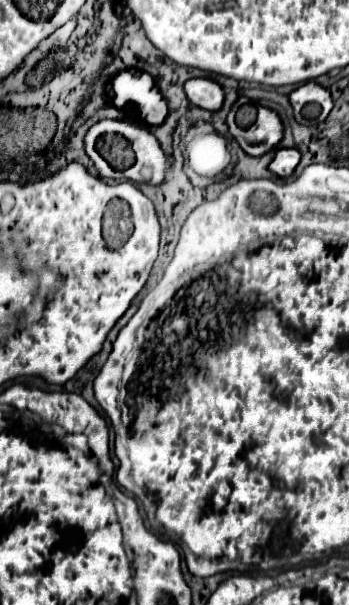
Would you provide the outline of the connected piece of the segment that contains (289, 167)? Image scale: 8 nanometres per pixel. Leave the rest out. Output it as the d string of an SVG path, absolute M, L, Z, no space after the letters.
M278 148L272 162L270 162L270 170L280 176L286 178L294 172L296 164L300 162L300 152L296 148Z

